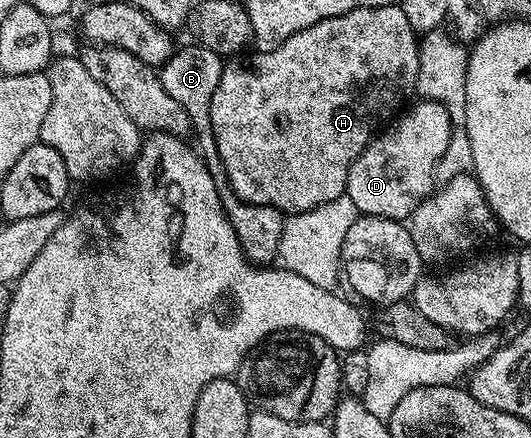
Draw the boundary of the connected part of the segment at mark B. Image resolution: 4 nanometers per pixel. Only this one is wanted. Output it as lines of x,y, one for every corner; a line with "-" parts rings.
190,44
176,49
168,62
158,67
157,73
165,92
185,108
191,121
193,138
199,141
197,153
203,159
205,168
209,168
209,176
213,176
213,184
217,188
217,196
227,213
233,232
237,232
237,240
243,249
243,255
252,264
271,264
278,259
281,232
285,221
284,215
272,206
254,206
242,202
233,192
229,184
229,176
225,176
225,164
221,164
221,152
217,152
217,140
213,136
213,124
209,120
209,104
213,100
213,92
217,92
217,80
221,80
224,59
217,52
198,44

